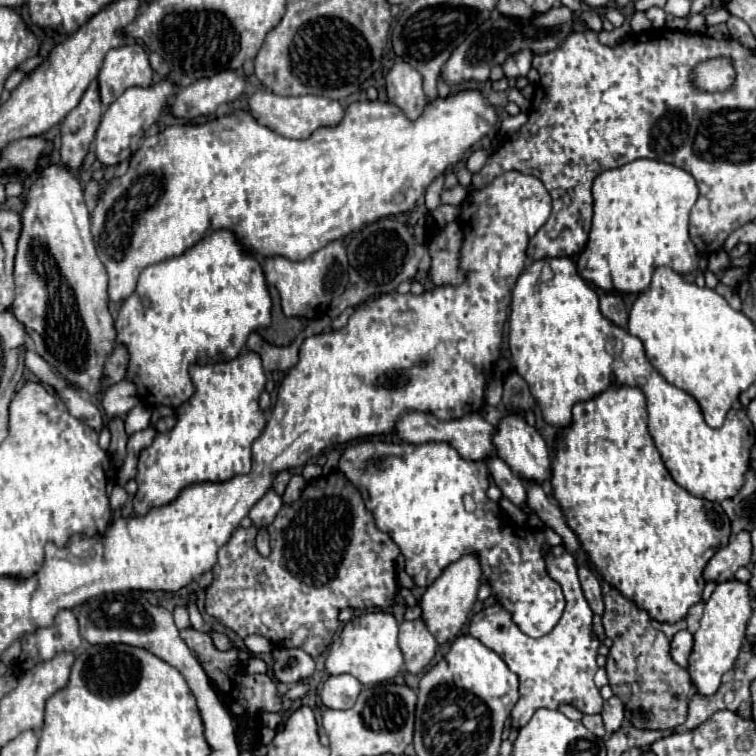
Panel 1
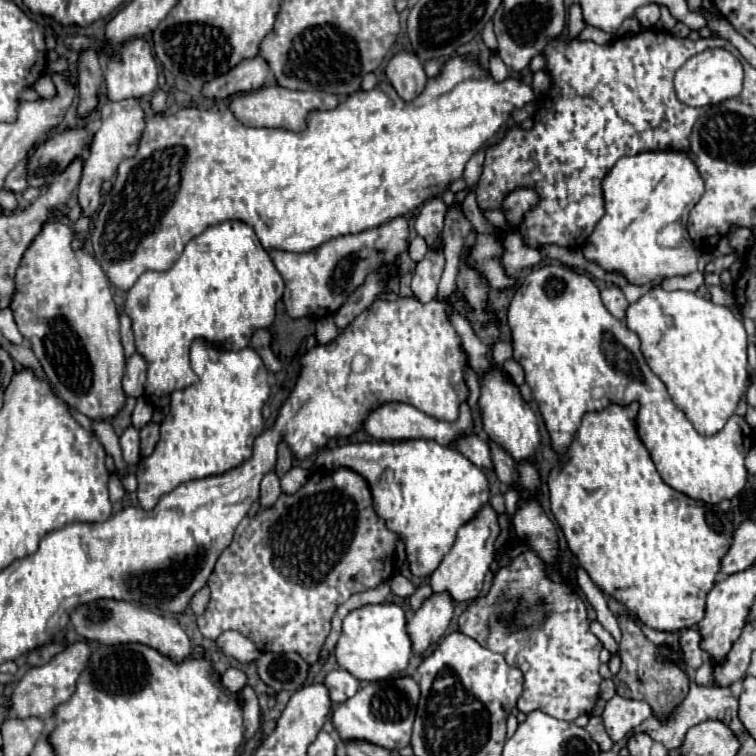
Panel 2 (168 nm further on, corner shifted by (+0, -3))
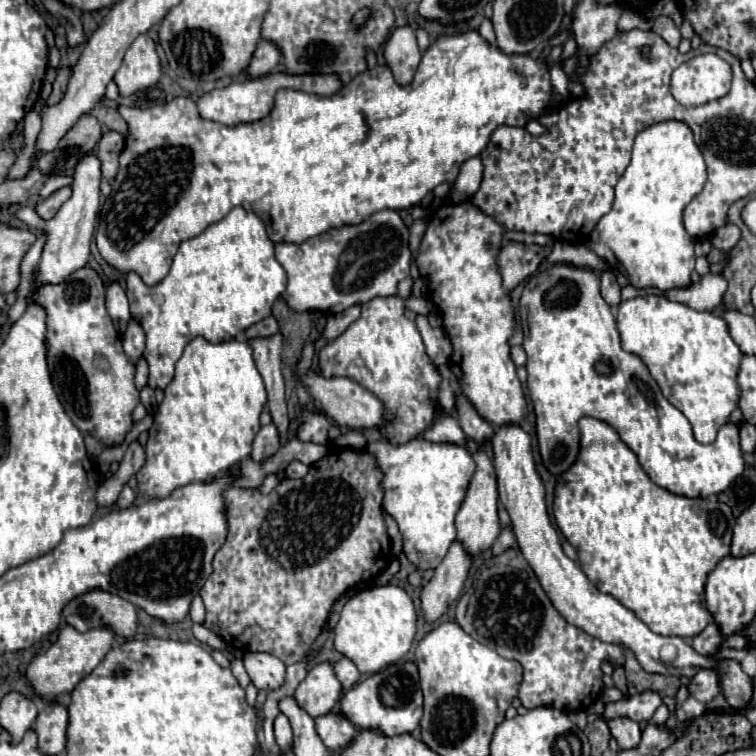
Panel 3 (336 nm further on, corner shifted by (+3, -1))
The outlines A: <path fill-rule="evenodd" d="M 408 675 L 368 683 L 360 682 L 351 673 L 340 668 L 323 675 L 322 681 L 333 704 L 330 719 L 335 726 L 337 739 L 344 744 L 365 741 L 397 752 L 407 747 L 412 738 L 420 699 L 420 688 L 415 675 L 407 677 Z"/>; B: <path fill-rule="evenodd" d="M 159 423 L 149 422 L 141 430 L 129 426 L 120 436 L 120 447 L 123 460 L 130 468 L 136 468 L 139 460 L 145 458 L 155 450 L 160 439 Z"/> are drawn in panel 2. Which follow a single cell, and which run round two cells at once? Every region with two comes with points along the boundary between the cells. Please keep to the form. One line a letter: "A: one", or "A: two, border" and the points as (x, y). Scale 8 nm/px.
A: two, border (363, 683), (353, 696), (333, 706)
B: two, border (140, 430), (139, 445), (142, 457)

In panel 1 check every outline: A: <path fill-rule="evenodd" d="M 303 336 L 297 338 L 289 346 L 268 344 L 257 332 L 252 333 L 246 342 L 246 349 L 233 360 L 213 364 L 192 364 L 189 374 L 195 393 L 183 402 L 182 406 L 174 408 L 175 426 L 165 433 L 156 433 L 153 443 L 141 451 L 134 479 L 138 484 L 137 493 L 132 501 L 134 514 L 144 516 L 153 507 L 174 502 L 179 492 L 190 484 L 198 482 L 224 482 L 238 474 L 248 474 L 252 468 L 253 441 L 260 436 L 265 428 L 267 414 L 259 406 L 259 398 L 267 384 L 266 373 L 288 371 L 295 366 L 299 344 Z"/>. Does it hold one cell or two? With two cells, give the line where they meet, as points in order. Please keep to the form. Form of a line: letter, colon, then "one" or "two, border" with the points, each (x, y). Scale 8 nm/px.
A: two, border (245, 350), (254, 351), (258, 355), (266, 372)

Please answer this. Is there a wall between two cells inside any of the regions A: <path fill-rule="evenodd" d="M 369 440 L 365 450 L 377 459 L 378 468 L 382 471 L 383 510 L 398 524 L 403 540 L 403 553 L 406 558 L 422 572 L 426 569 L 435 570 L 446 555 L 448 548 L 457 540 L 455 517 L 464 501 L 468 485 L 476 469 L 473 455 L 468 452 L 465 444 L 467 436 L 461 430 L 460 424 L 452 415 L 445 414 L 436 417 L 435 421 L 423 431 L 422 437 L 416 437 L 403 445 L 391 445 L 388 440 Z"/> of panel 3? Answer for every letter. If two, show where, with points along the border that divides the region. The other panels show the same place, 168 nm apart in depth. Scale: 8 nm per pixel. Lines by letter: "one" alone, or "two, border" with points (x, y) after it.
A: two, border (421, 437), (433, 442), (453, 442), (464, 446)

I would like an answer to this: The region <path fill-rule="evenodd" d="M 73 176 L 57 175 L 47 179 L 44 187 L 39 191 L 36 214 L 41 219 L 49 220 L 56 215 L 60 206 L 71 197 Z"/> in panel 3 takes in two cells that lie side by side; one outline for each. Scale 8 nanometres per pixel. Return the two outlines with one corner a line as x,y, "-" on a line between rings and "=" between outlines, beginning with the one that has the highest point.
57,175
51,176
47,179
44,187
39,191
38,199
47,199
55,191
59,191
62,187
71,186
73,182
73,176
69,175
=
67,186
55,191
47,199
38,199
35,207
36,214
44,220
52,219
60,209
60,206
71,197
71,194
71,186

